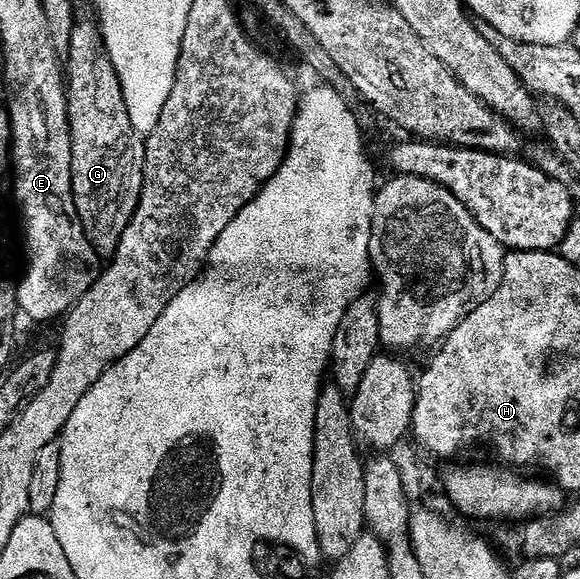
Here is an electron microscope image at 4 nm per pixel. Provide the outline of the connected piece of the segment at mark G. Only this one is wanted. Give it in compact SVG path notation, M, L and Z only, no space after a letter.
M78 18L75 29L71 33L71 49L67 56L67 109L69 110L69 128L71 129L71 185L75 197L75 209L79 213L79 221L91 241L91 245L97 250L102 260L112 260L113 255L119 249L119 241L123 241L123 233L127 233L127 225L135 213L135 209L141 200L141 190L145 184L145 139L131 125L131 117L127 117L127 101L123 101L123 89L119 81L119 73L115 73L115 65L111 65L111 57L105 48L105 38L101 35L101 25L96 18Z

